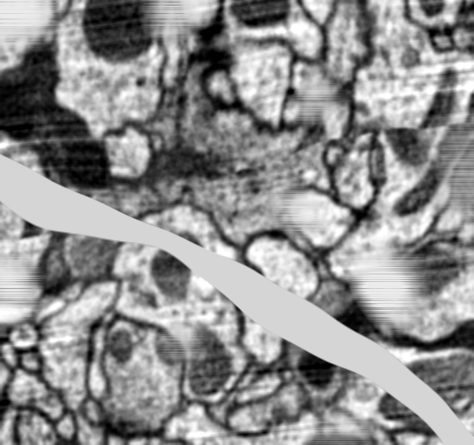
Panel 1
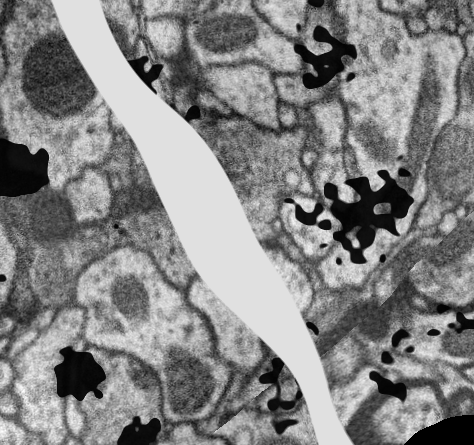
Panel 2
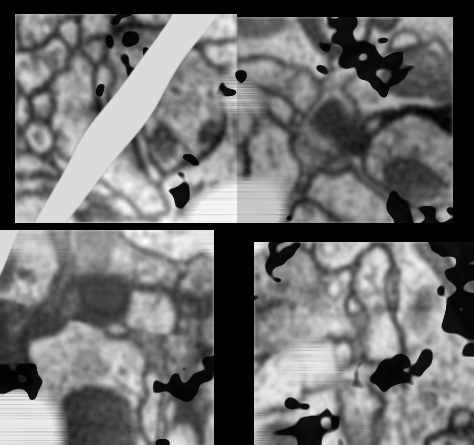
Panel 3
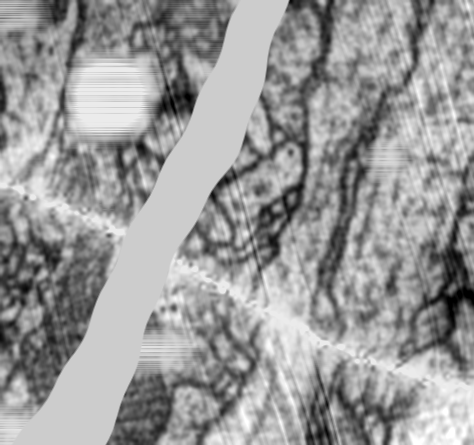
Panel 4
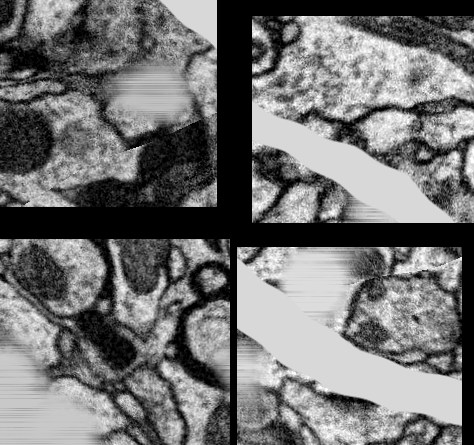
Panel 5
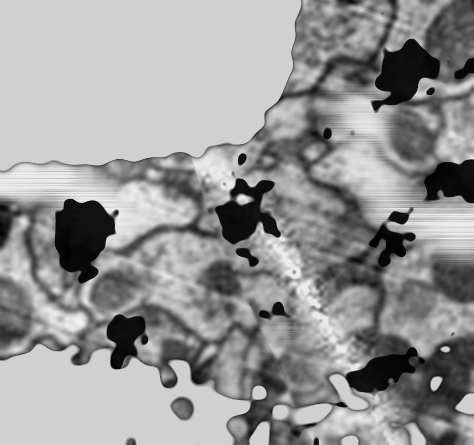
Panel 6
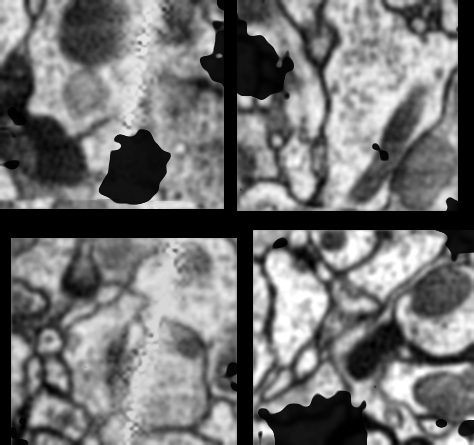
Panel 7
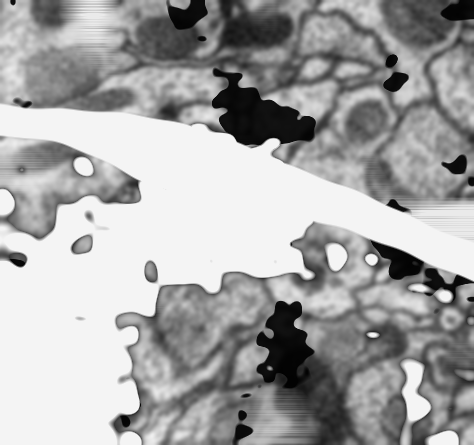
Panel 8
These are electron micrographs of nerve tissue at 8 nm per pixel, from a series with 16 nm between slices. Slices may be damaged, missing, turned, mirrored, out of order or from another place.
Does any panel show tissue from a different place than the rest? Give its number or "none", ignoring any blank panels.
4

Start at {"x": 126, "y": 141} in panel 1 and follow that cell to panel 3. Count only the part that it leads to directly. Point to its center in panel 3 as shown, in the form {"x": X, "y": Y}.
{"x": 153, "y": 312}

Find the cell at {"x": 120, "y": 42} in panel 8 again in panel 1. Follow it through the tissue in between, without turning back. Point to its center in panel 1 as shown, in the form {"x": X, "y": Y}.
{"x": 466, "y": 235}

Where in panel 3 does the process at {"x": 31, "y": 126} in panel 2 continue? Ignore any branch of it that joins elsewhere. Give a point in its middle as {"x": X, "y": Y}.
{"x": 83, "y": 403}

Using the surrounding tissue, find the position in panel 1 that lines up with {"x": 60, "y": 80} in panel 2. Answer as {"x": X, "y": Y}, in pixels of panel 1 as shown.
{"x": 120, "y": 24}

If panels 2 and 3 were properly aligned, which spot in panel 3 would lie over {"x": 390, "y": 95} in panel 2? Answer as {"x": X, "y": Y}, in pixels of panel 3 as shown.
{"x": 451, "y": 355}

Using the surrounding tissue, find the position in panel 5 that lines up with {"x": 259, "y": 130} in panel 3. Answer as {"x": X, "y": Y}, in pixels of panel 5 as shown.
{"x": 112, "y": 424}

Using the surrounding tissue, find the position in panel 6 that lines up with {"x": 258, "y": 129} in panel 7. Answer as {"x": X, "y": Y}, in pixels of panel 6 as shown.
{"x": 286, "y": 173}

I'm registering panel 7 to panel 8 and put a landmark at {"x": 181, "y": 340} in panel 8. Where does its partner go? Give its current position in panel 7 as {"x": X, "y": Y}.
{"x": 183, "y": 96}

